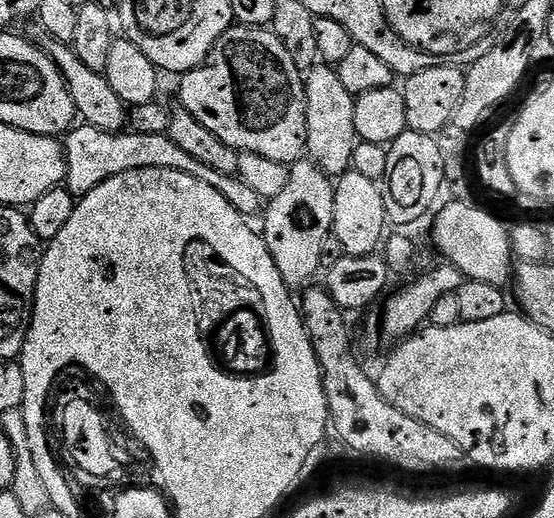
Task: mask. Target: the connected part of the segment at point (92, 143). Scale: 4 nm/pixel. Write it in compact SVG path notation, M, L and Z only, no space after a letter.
M79 124L67 131L63 142L63 155L67 160L65 187L74 196L93 192L93 188L97 188L105 180L109 180L113 176L121 176L125 172L144 170L145 168L165 168L166 170L185 172L189 176L197 176L197 180L205 180L205 184L217 188L217 192L221 192L221 196L225 196L225 200L229 200L229 204L233 204L233 208L238 214L252 216L251 214L257 213L256 215L258 215L265 206L264 199L259 198L257 192L253 192L253 188L249 188L249 184L245 184L237 176L217 172L213 168L201 164L201 160L193 160L193 156L189 156L189 152L184 152L183 149L177 148L177 144L173 144L170 133L120 132L114 134L105 132L96 126Z

